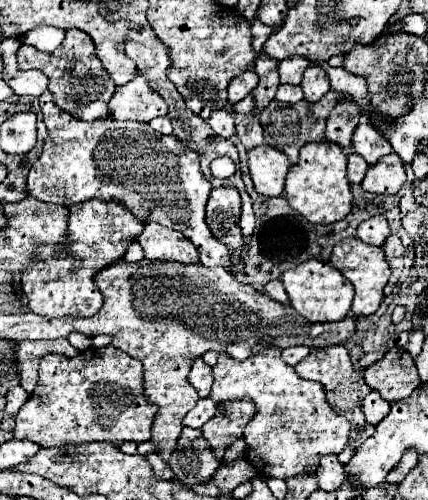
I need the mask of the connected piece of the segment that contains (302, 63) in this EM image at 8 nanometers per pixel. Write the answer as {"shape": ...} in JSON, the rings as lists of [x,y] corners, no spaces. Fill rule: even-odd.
{"shape":[[[291,56],[279,62],[279,76],[283,84],[301,84],[301,76],[311,62],[303,56]]]}

